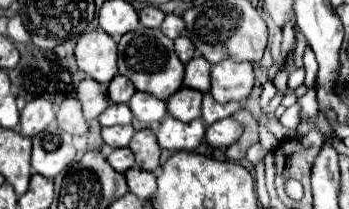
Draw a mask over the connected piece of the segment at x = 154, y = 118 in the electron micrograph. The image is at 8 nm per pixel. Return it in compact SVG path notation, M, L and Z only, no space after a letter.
M135 93L129 101L129 109L141 123L159 123L167 115L167 103L149 95L149 93Z

